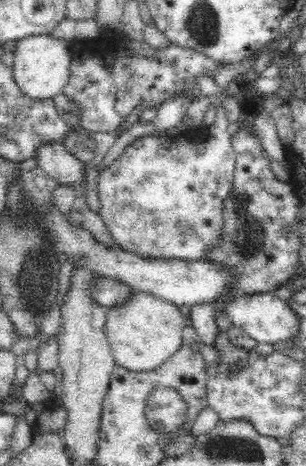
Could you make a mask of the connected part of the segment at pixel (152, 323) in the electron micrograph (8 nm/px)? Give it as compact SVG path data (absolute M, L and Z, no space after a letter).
M136 291L106 312L106 340L117 365L132 371L148 371L162 365L184 346L185 317L172 303L155 295Z

